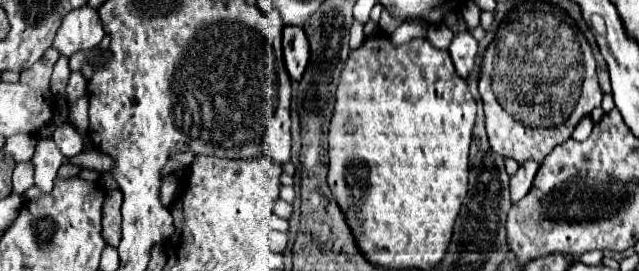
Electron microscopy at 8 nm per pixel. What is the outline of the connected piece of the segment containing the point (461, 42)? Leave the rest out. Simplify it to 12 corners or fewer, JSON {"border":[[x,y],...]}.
{"border":[[457,33],[447,51],[465,79],[475,65],[477,41]]}

